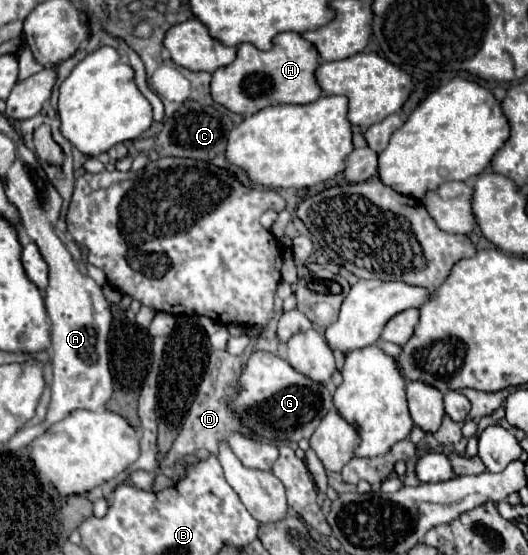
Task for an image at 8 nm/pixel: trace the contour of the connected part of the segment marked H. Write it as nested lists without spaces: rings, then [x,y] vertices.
[[[281,32],[275,36],[275,48],[261,52],[253,44],[237,46],[237,58],[233,64],[215,70],[211,80],[211,96],[231,112],[251,116],[253,112],[277,106],[277,104],[309,104],[323,92],[315,78],[319,66],[317,48],[305,40],[299,32]]]

